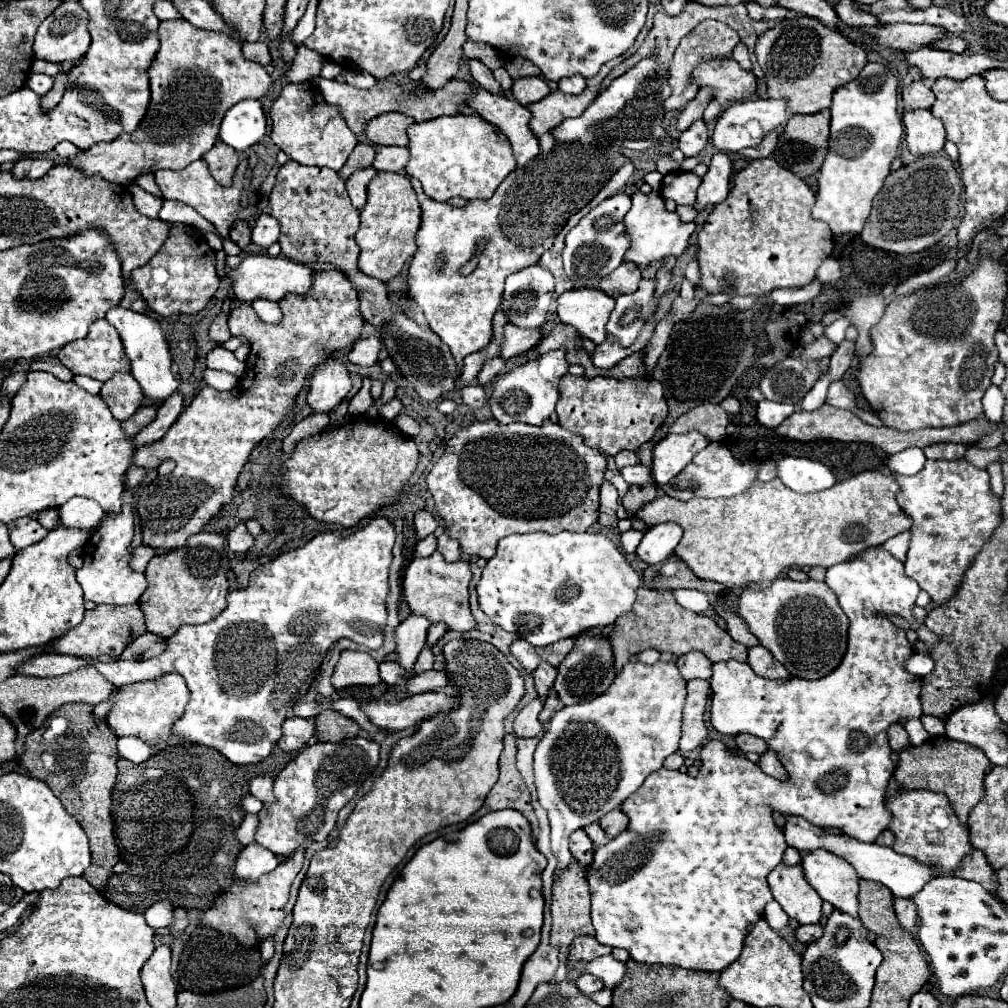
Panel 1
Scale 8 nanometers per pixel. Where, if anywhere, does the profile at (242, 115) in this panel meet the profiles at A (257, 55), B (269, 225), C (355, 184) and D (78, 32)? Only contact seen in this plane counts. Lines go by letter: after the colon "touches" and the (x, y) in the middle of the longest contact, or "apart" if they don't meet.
A: apart
B: apart
C: apart
D: apart

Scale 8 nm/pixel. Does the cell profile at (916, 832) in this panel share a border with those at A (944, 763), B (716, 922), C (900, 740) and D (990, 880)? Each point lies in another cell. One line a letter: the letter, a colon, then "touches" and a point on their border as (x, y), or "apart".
A: touches (938, 792)
B: touches (888, 810)
C: apart
D: touches (961, 860)

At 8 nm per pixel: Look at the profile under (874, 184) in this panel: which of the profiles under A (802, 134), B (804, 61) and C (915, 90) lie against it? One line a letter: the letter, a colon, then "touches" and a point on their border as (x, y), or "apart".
A: touches (829, 127)
B: touches (847, 82)
C: touches (899, 90)

